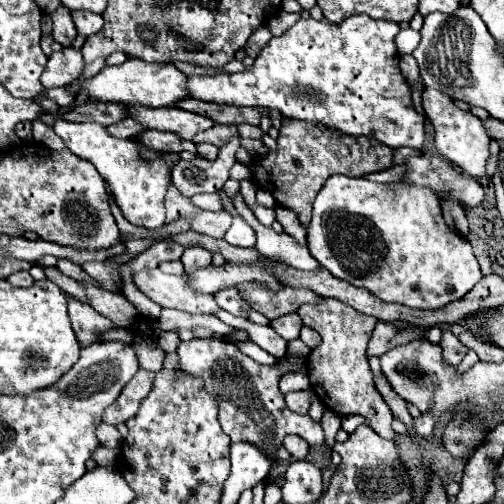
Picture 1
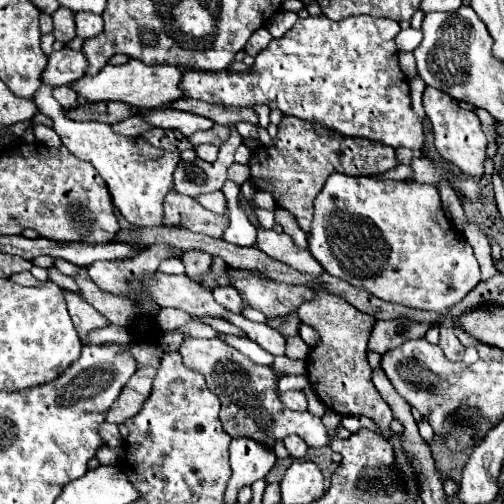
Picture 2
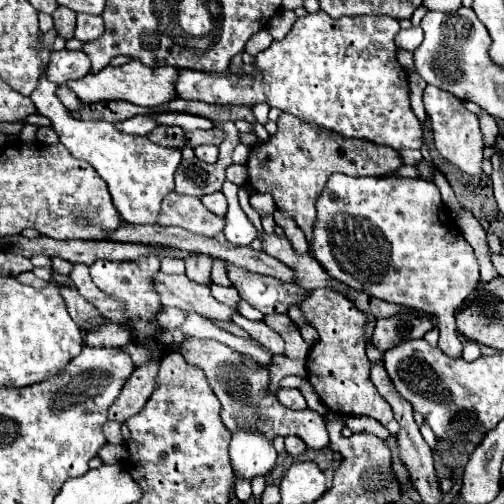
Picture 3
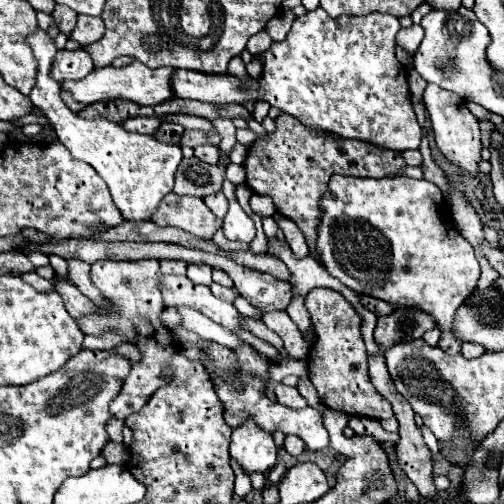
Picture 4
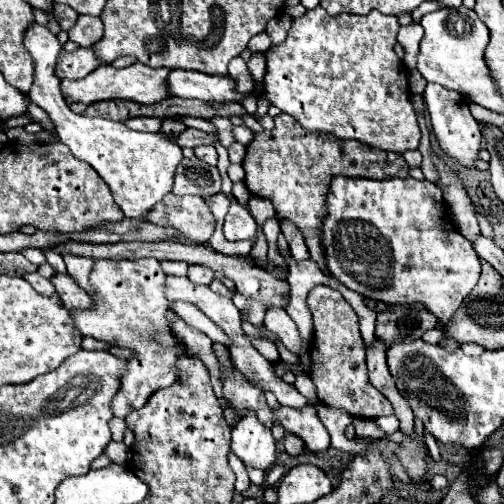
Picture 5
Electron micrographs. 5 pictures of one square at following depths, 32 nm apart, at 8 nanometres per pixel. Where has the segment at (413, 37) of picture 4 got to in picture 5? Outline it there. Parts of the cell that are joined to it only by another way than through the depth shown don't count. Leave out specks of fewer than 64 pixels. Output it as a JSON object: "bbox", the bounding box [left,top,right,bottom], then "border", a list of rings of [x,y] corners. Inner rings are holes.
{"bbox":[398,24,424,70],"border":[[[410,24],[410,26],[402,26],[398,32],[398,44],[404,48],[406,52],[406,60],[404,64],[408,66],[408,70],[416,68],[416,56],[418,56],[418,48],[420,48],[420,40],[422,40],[424,28],[420,24]]]}

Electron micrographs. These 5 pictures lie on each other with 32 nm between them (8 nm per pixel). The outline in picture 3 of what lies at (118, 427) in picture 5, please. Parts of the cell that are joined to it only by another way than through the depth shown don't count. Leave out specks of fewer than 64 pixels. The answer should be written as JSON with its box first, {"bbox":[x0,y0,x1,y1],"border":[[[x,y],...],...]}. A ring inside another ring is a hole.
{"bbox":[104,422,122,444],"border":[[[108,422],[104,424],[104,436],[108,444],[122,444],[122,434],[120,434],[120,424],[118,422]]]}

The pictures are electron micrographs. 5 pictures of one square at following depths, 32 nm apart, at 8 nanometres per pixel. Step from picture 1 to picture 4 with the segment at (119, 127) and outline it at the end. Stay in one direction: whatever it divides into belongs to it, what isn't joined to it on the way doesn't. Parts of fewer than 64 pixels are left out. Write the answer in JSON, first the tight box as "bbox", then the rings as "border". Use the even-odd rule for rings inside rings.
{"bbox":[122,116,160,134],"border":[[[136,116],[122,122],[124,130],[128,132],[140,132],[140,134],[154,134],[160,126],[160,118],[148,118],[148,116]]]}

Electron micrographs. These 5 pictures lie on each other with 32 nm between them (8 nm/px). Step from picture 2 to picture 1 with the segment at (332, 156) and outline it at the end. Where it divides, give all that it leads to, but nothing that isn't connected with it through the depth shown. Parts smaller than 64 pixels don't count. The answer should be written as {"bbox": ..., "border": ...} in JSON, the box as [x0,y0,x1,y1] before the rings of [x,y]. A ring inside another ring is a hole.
{"bbox":[252,120,392,228],"border":[[[284,120],[278,136],[278,150],[256,158],[252,164],[254,182],[272,192],[280,206],[294,210],[300,224],[308,228],[312,214],[312,200],[324,186],[328,176],[344,174],[360,178],[370,172],[382,172],[392,166],[392,148],[368,136],[344,136],[332,128],[308,124],[304,120]]]}

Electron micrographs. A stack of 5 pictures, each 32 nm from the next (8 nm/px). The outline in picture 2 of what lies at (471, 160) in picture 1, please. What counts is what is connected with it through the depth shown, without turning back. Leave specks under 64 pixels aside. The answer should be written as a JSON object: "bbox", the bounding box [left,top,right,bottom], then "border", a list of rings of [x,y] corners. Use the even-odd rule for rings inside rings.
{"bbox":[424,86,488,178],"border":[[[430,86],[424,90],[424,110],[434,126],[434,144],[436,144],[436,150],[440,152],[440,156],[444,160],[448,160],[450,164],[458,166],[468,176],[476,176],[476,178],[484,176],[488,140],[486,140],[486,134],[482,132],[478,116],[472,110],[460,108],[452,96],[448,96],[436,88],[430,88]]]}

